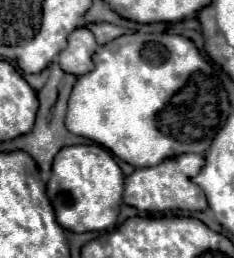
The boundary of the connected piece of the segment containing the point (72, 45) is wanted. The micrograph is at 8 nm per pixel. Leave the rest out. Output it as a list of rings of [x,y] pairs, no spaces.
[[[75,28],[67,38],[67,48],[57,56],[59,66],[75,76],[87,74],[93,68],[91,56],[97,50],[95,36],[89,28]]]

